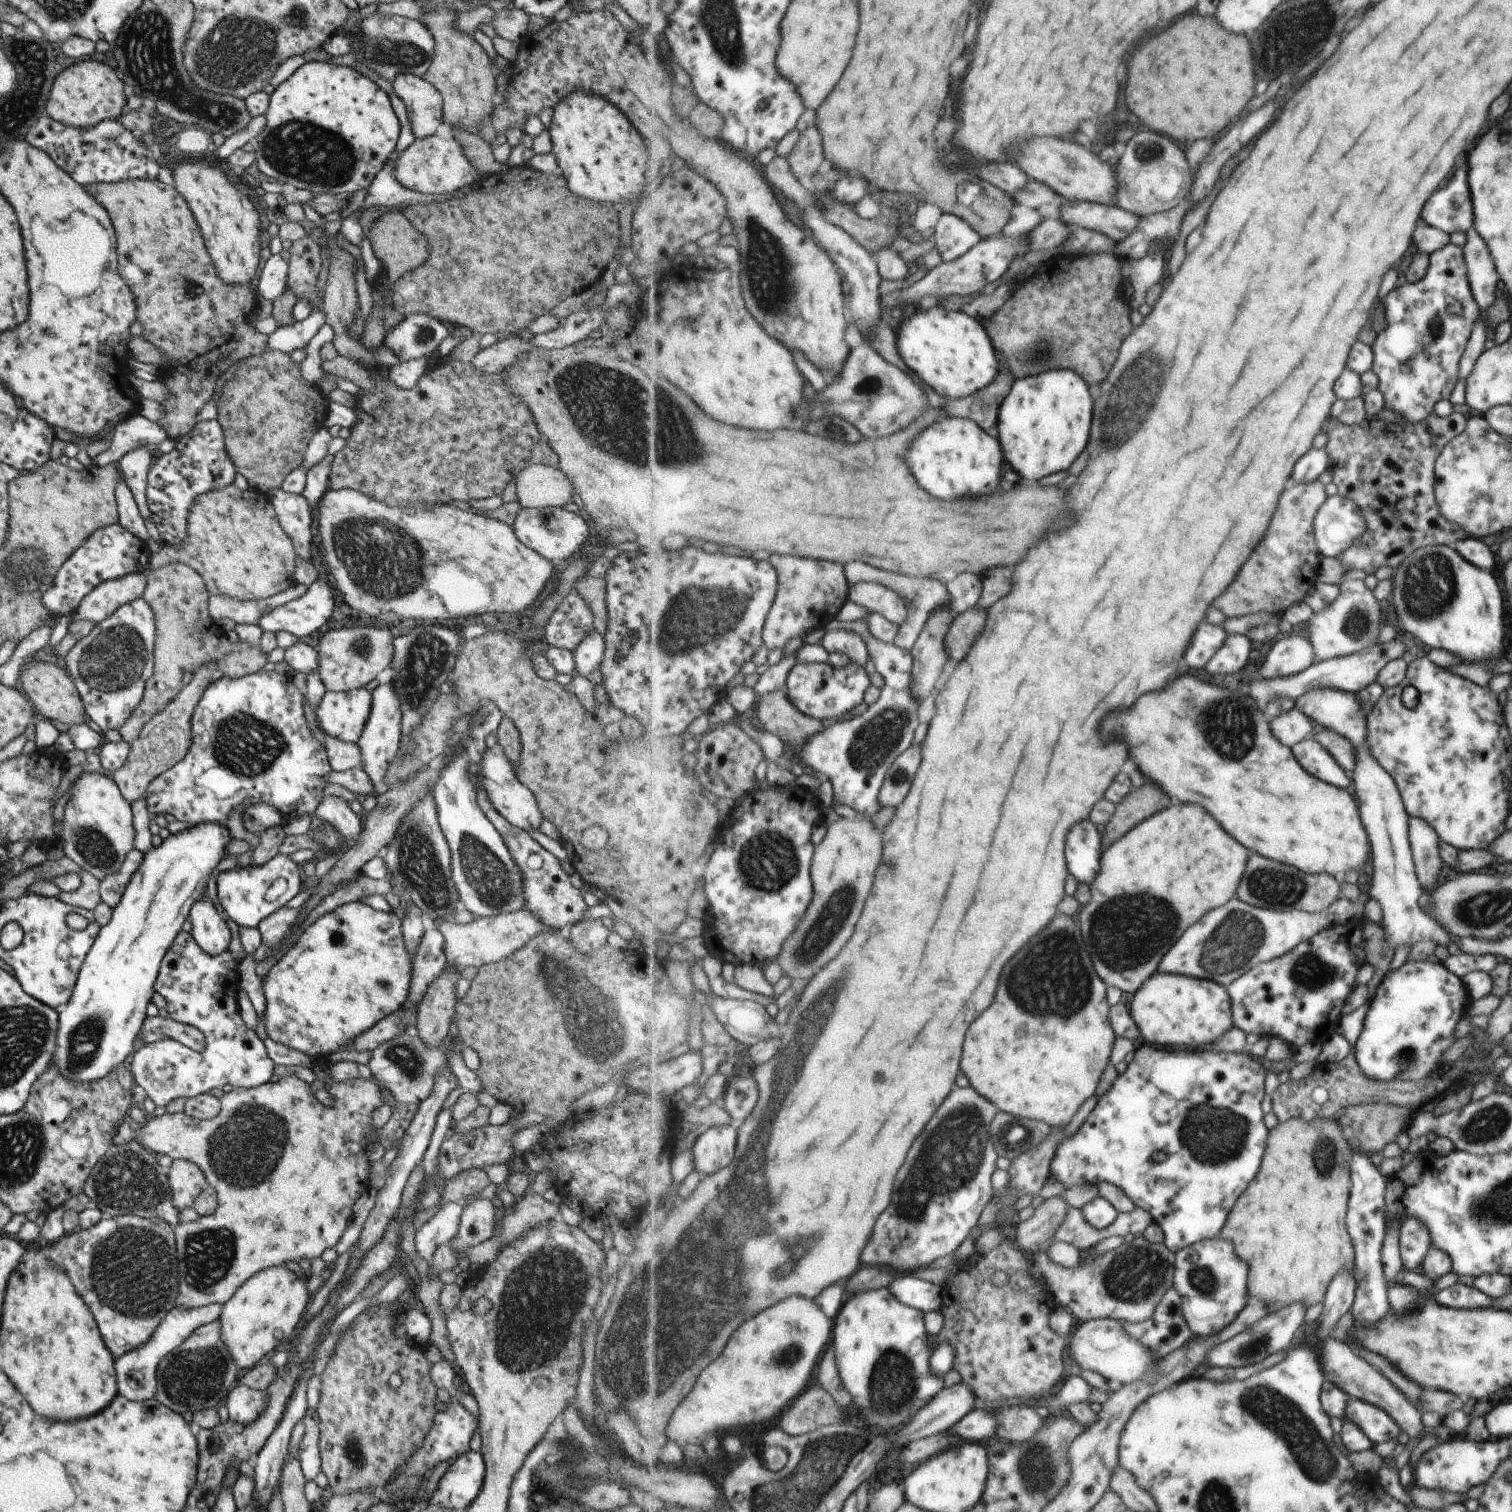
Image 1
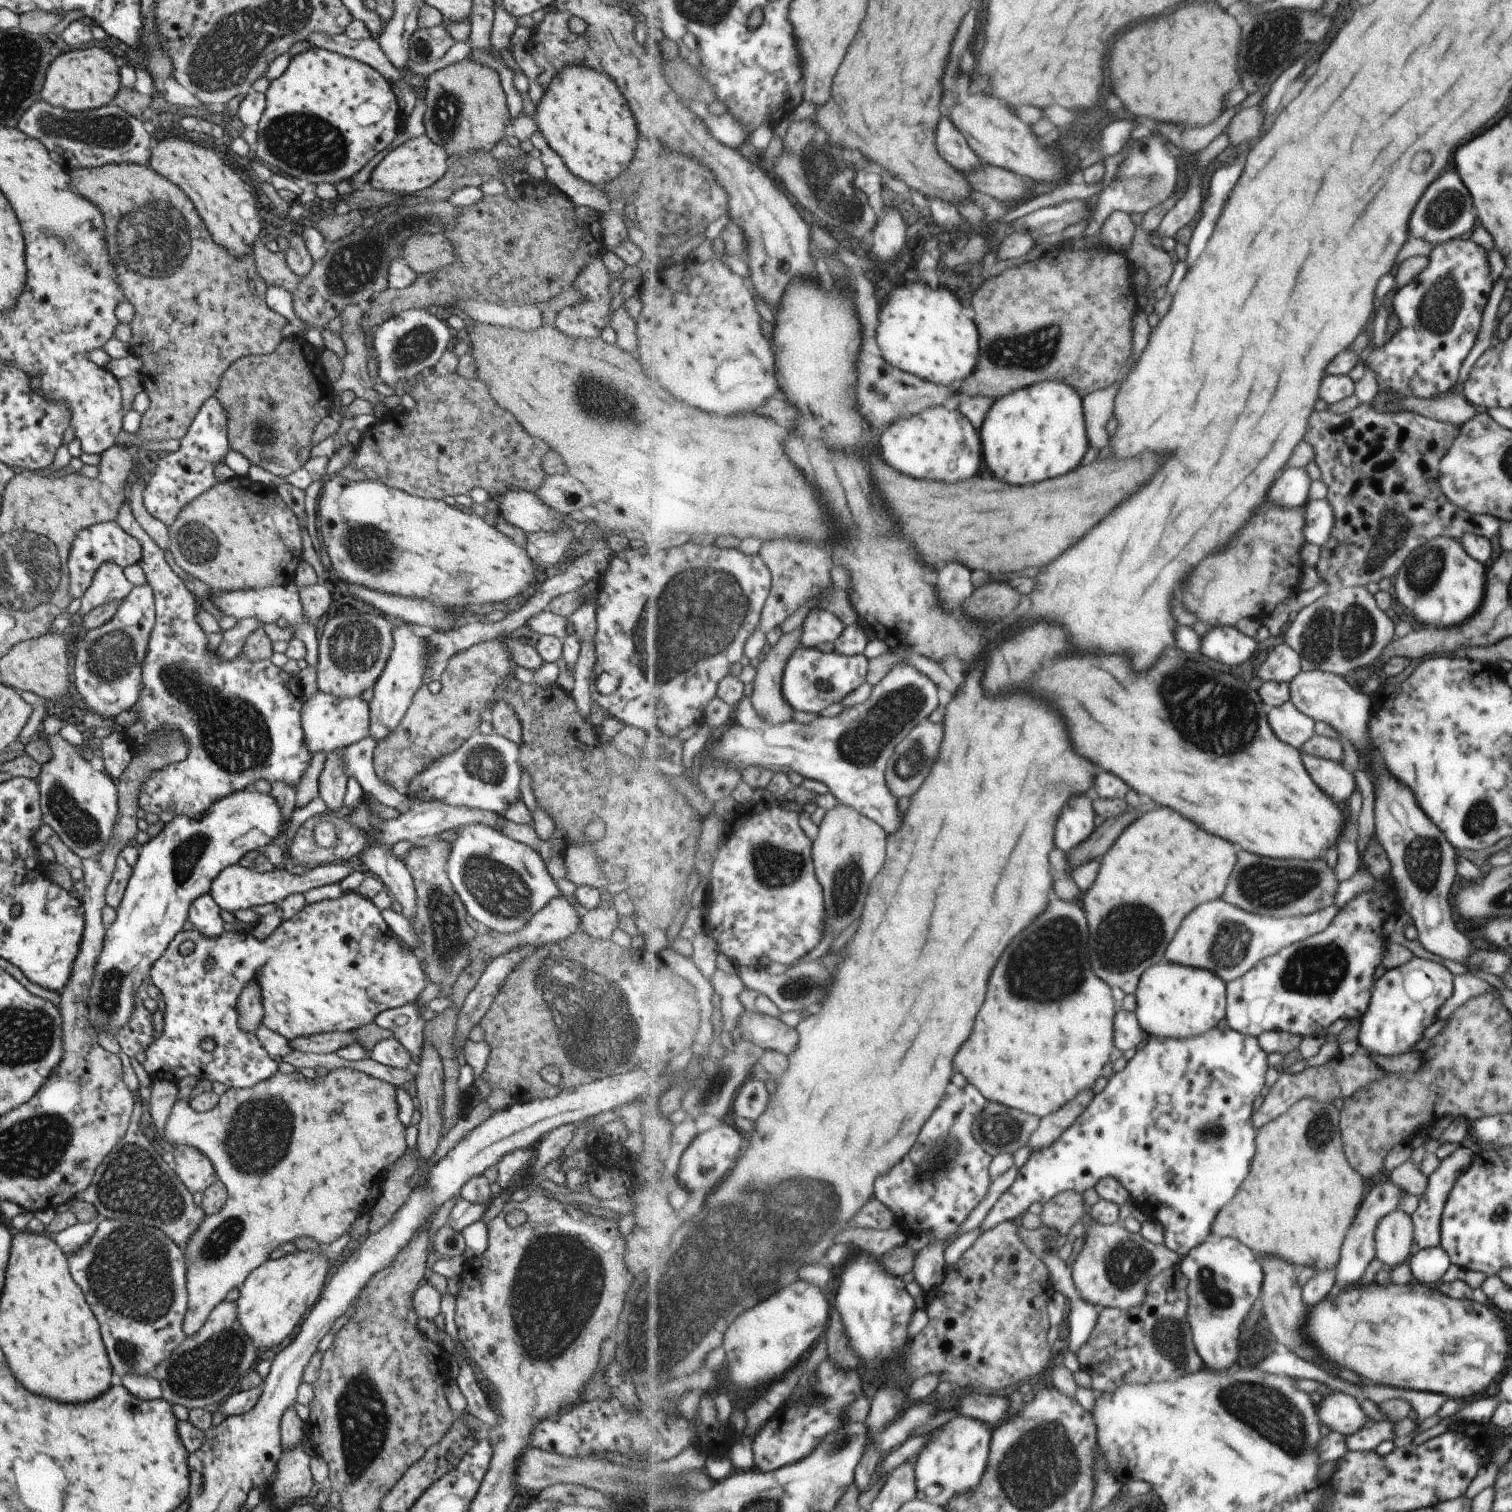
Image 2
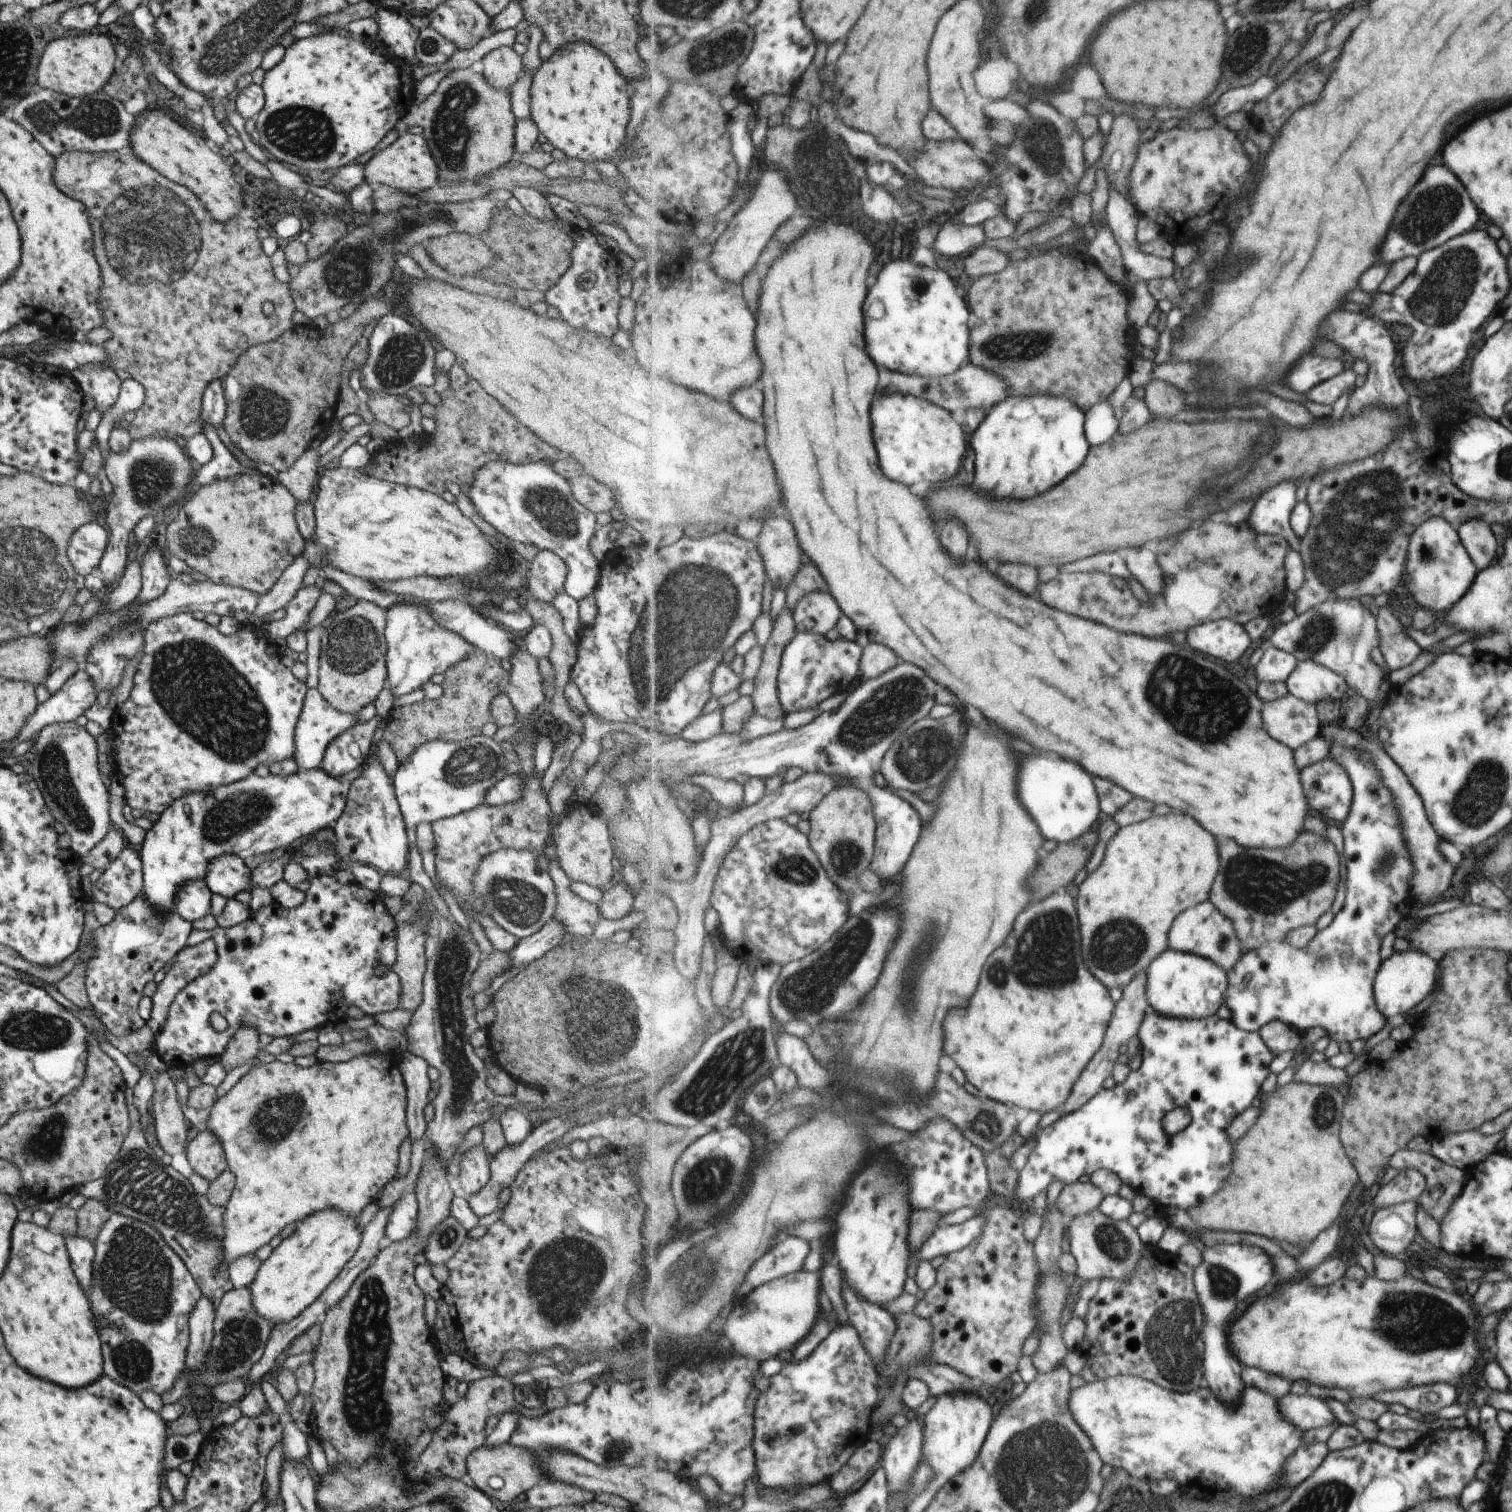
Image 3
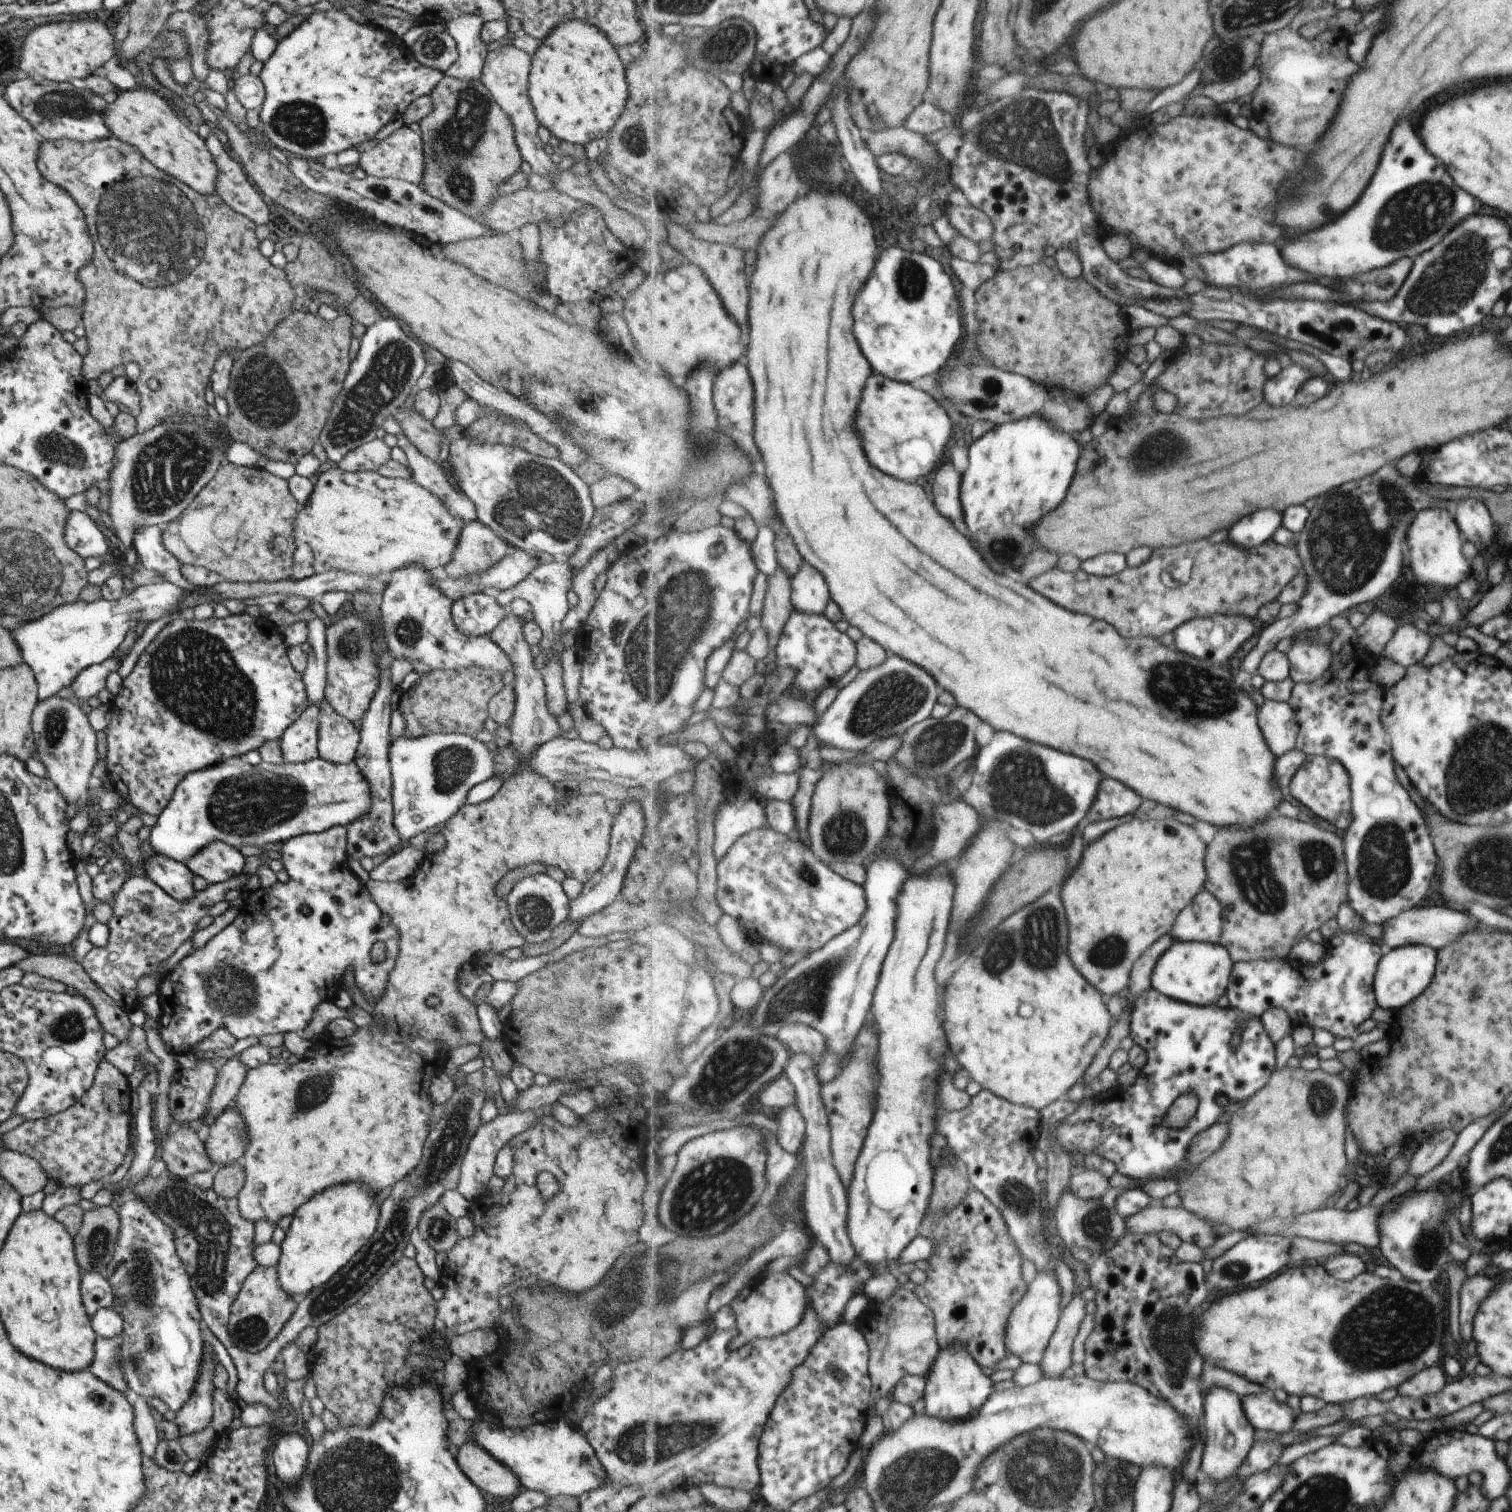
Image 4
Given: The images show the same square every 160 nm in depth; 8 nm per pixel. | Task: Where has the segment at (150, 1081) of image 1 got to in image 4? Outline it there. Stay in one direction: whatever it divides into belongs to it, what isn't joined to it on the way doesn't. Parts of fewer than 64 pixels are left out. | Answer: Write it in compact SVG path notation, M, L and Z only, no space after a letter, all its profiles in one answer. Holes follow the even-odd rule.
M334 826L318 833L303 833L296 837L287 839L278 845L281 854L283 868L287 873L287 881L281 883L276 881L270 886L270 889L264 889L261 886L254 891L244 893L243 906L239 909L239 914L235 920L230 922L223 930L220 930L212 936L203 946L193 949L179 960L168 973L163 974L158 983L158 1003L160 1006L160 1015L157 1020L159 1035L164 1042L168 1052L181 1054L190 1052L191 1048L203 1038L209 1036L211 1032L219 1027L225 1028L231 1036L237 1039L247 1038L247 1036L263 1036L263 1034L285 1034L285 1032L300 1033L302 1028L309 1022L311 1013L320 1002L333 1002L334 994L341 982L343 970L353 968L354 983L364 994L367 1002L376 999L385 988L388 972L393 968L397 956L397 943L399 940L396 928L389 922L386 926L381 926L382 912L377 905L371 900L371 895L367 892L364 882L361 882L347 865L347 854L345 852L346 830L344 826ZM375 942L383 942L386 955L381 962L372 962L369 950Z

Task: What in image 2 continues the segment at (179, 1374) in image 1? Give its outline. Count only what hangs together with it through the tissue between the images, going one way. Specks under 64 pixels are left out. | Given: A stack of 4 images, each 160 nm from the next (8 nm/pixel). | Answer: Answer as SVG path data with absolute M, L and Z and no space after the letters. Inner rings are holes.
M235 1303L217 1304L205 1322L193 1336L185 1336L183 1342L175 1348L153 1370L152 1376L160 1387L160 1399L170 1406L180 1405L191 1409L214 1409L236 1390L237 1385L256 1364L255 1344L237 1322Z

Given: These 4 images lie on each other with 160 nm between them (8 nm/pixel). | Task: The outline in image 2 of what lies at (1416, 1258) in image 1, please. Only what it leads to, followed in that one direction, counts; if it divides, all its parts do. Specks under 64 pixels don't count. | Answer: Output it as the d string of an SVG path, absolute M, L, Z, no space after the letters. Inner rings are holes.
M1457 1147L1449 1156L1439 1161L1437 1168L1428 1176L1428 1185L1424 1193L1418 1198L1418 1206L1416 1210L1411 1213L1413 1223L1413 1238L1410 1246L1410 1254L1418 1253L1421 1249L1427 1247L1439 1247L1439 1223L1440 1216L1449 1191L1453 1188L1457 1177L1470 1165L1472 1161L1473 1152L1469 1148Z

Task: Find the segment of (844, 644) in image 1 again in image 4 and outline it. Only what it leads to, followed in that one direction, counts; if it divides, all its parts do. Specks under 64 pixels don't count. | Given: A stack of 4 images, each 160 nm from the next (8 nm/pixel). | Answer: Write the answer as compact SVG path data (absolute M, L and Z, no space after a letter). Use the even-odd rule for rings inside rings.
M803 561L791 578L792 601L797 611L812 615L825 615L826 606L832 599L826 578L810 562Z

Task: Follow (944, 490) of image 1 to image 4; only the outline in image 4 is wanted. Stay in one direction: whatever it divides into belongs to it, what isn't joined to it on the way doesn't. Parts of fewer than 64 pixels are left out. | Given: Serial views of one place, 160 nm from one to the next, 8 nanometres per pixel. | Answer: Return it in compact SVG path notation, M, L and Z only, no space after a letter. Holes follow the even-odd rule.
M873 374L863 390L863 400L857 410L857 432L861 434L867 458L885 474L915 482L927 476L943 462L945 448L951 440L953 424L945 408L929 390L913 388L910 383Z

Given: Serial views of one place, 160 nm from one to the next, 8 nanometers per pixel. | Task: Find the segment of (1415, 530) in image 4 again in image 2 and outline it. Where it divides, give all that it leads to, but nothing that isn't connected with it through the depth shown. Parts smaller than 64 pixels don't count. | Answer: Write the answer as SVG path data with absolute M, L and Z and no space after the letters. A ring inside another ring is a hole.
M1444 536L1430 538L1414 549L1391 584L1395 601L1410 610L1417 622L1434 627L1448 627L1466 621L1485 600L1483 566L1471 558L1454 538Z

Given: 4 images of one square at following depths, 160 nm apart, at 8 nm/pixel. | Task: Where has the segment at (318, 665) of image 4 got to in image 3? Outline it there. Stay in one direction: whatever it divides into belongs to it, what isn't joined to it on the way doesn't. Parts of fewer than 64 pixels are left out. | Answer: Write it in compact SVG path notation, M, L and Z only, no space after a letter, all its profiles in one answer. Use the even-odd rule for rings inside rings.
M318 583L310 587L300 584L295 596L284 607L285 616L280 621L266 623L267 638L273 640L295 631L305 631L311 608L321 591Z

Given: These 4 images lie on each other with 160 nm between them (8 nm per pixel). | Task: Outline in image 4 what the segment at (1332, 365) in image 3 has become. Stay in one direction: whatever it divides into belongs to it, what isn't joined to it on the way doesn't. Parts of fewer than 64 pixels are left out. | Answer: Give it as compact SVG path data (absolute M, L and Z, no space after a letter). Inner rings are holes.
M1289 366L1279 376L1271 378L1265 386L1265 400L1273 406L1285 406L1291 404L1291 400L1297 396L1299 386L1303 386L1303 380L1309 378L1309 372L1305 372L1301 366Z

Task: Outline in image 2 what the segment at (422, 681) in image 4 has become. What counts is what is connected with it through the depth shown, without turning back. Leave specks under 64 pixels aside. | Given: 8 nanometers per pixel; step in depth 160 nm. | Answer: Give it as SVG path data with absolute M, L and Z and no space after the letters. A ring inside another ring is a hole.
M503 639L479 642L455 654L439 676L440 692L430 694L422 685L414 693L395 730L377 743L372 754L375 774L389 787L405 795L409 782L427 764L451 754L477 731L480 723L487 718L483 710L494 697L495 688L505 680L510 665L509 652L503 646Z

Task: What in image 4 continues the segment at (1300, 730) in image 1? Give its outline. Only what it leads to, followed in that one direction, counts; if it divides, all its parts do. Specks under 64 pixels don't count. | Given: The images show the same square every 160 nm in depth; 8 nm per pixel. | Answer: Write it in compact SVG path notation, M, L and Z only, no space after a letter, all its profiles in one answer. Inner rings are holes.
M1265 700L1259 708L1258 723L1277 758L1296 748L1300 726L1289 702Z

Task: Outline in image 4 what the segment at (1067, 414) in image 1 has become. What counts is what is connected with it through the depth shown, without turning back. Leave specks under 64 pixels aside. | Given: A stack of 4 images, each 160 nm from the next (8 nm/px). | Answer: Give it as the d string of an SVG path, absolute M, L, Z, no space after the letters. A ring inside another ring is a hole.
M1031 417L996 426L985 436L971 441L968 449L971 464L963 476L961 488L965 522L979 542L979 554L997 574L1007 574L1009 570L1017 572L1025 566L1037 542L1031 538L1031 528L1049 512L1059 508L1059 504L1065 500L1069 486L1078 473L1078 460L1082 456L1083 447L1077 444L1076 439L1069 433L1057 431L1040 417Z

